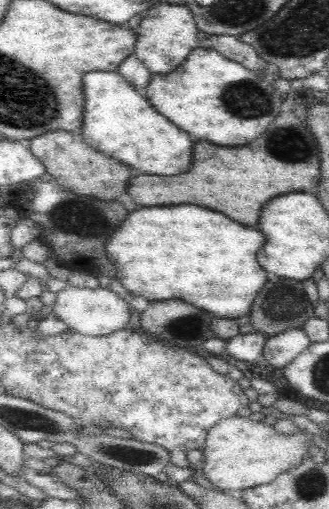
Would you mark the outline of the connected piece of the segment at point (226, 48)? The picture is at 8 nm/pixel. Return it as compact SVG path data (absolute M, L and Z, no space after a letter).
M229 34L209 35L205 39L198 40L198 47L215 50L225 59L229 58L229 60L233 60L233 62L237 62L252 71L259 70L259 68L274 69L273 65L263 62L257 52L237 36Z

